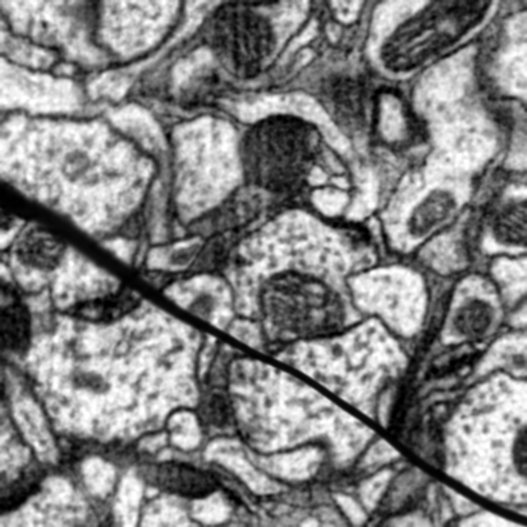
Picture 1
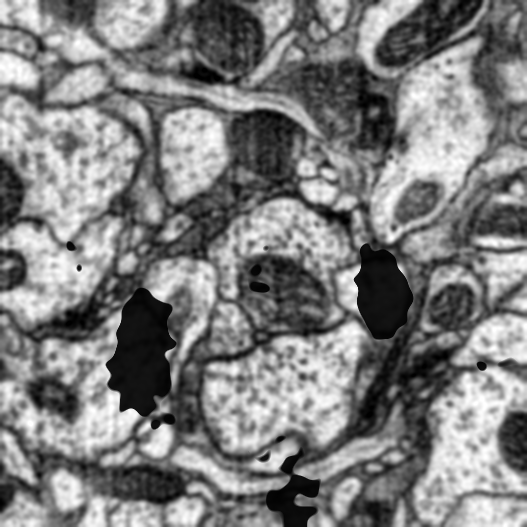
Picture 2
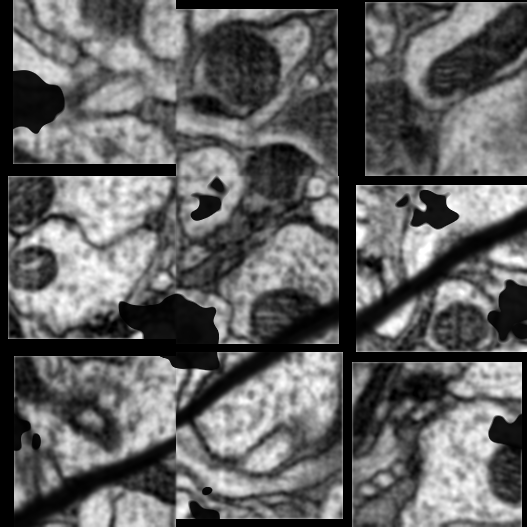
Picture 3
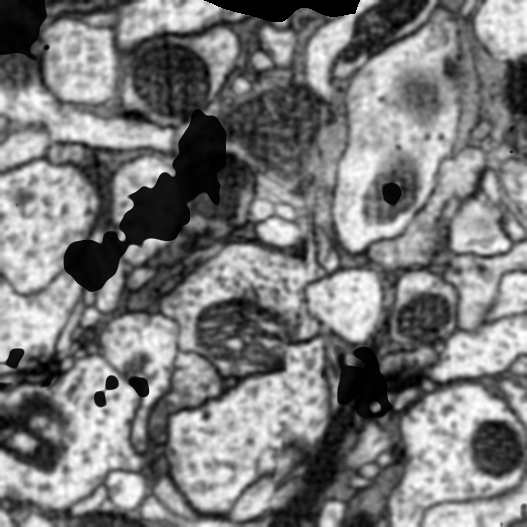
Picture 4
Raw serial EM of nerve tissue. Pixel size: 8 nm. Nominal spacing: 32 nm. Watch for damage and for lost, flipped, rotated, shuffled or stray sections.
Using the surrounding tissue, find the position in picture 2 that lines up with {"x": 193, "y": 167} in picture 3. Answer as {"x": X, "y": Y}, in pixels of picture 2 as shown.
{"x": 177, "y": 127}

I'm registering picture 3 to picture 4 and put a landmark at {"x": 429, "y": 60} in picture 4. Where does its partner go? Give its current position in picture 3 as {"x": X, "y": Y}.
{"x": 524, "y": 103}

